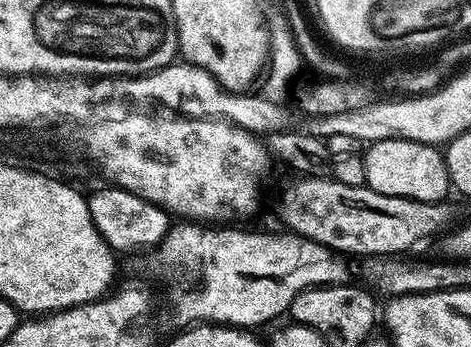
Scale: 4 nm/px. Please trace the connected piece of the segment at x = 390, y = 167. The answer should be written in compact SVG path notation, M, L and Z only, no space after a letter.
M385 139L371 143L364 151L364 173L366 186L388 197L408 197L425 203L441 203L447 198L446 194L451 194L452 191L445 154L437 146L428 143L417 143L407 139Z

